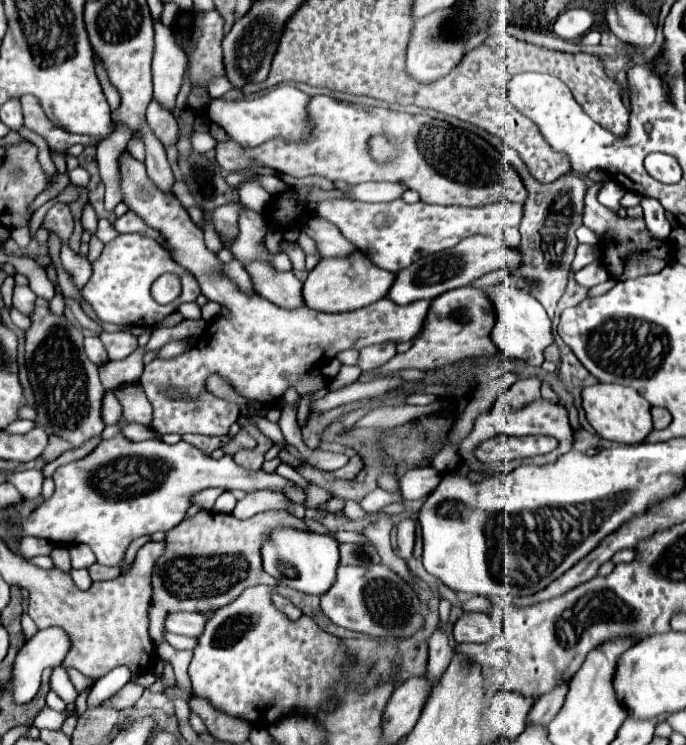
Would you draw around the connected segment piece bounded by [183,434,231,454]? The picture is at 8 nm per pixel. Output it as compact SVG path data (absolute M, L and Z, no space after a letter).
M185 434L183 436L185 442L193 444L195 448L203 450L203 454L211 454L213 450L221 448L225 442L229 442L229 436L201 436L201 434Z

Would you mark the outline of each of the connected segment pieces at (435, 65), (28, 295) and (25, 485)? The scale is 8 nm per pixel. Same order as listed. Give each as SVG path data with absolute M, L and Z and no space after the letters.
M451 8L437 10L433 14L417 20L413 26L413 36L411 36L411 42L407 48L407 74L411 78L417 78L419 84L431 84L431 82L443 78L463 58L463 44L459 40L443 38L443 26L449 16L451 16Z
M15 286L15 290L13 290L13 306L23 314L31 314L35 298L37 296L33 294L33 290L29 286Z
M31 468L31 470L21 470L21 472L15 472L15 474L9 474L7 476L9 482L13 482L21 496L25 500L31 500L35 496L41 494L41 484L43 484L43 470L37 470L37 468Z

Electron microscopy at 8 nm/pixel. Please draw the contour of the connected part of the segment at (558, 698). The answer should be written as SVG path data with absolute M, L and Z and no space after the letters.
M567 684L565 686L557 686L551 694L545 694L543 698L539 698L527 718L527 726L541 726L547 728L549 722L555 718L555 712L559 712L559 708L563 706L563 698L567 694Z

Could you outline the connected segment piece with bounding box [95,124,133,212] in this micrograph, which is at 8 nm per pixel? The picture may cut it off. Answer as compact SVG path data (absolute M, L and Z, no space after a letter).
M117 124L113 134L103 140L101 144L97 144L97 156L95 160L99 162L99 172L101 172L101 180L107 188L105 192L105 208L109 212L113 212L113 208L121 202L121 192L119 192L119 170L117 170L117 158L119 154L125 150L129 138L133 136L133 130Z

